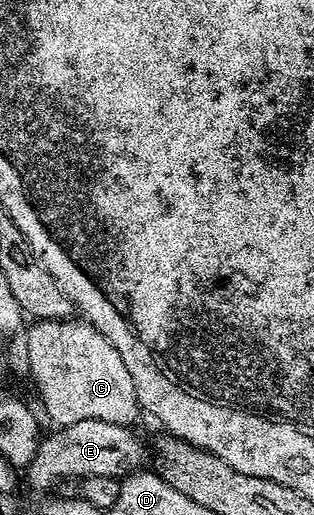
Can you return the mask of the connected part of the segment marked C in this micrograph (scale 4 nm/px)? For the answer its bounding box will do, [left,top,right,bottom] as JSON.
[27,319,139,426]

